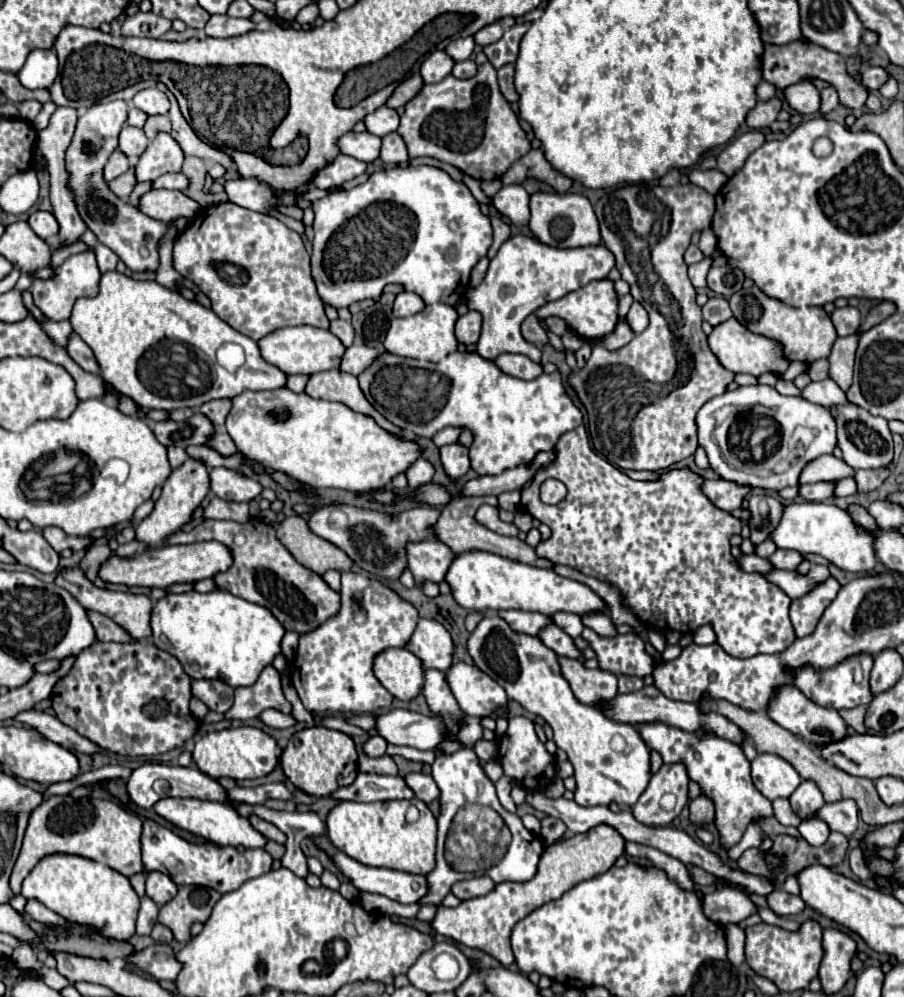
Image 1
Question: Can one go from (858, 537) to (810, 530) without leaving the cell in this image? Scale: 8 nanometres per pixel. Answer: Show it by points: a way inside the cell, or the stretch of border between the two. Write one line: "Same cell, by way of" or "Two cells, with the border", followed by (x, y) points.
Same cell, by way of (834, 547)

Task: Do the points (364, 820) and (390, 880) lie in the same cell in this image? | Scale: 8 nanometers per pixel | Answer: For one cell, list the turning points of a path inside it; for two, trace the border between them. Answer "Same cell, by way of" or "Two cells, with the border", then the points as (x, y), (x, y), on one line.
Two cells, with the border (326, 834), (339, 851), (343, 851), (349, 857), (357, 859), (363, 865), (426, 876)

